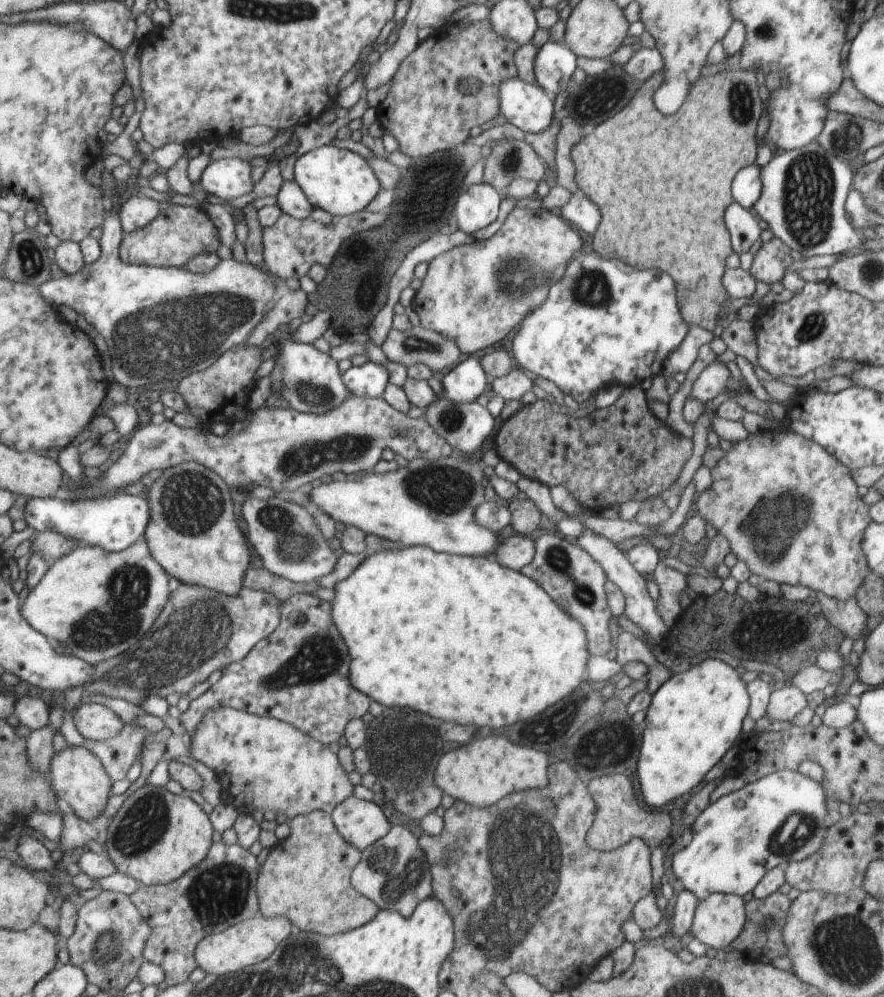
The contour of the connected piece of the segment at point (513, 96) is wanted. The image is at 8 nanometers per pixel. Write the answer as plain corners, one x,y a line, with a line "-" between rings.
518,77
499,86
499,107
507,122
526,133
544,132
554,120
552,98
536,82
527,84

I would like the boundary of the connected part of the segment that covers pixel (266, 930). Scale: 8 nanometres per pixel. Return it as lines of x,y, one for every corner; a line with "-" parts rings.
260,913
215,935
208,935
195,948
195,961
207,974
220,976
230,974
267,959
270,952
278,946
278,942
288,936
288,932
290,932
288,918
282,916
264,918

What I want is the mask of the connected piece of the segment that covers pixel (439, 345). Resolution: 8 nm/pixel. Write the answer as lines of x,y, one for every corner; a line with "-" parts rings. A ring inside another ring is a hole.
411,326
404,332
392,327
381,348
389,360
406,368
422,363
432,369
444,370
461,361
460,349
453,340
422,326

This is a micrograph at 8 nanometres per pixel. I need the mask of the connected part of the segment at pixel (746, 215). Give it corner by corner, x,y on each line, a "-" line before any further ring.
733,202
724,214
724,222
729,232
733,252
741,255
752,248
754,242
762,236
763,223
752,216
748,209

